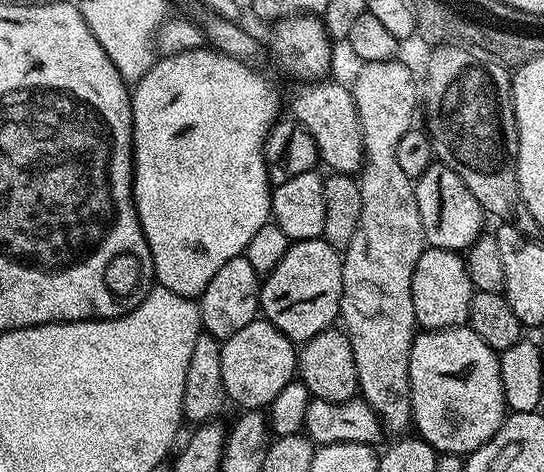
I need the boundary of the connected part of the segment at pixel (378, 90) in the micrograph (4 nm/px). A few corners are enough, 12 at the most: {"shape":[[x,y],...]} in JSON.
{"shape":[[403,59],[350,84],[362,214],[339,319],[385,433],[413,427],[414,266],[425,250],[398,141],[418,116]]}

